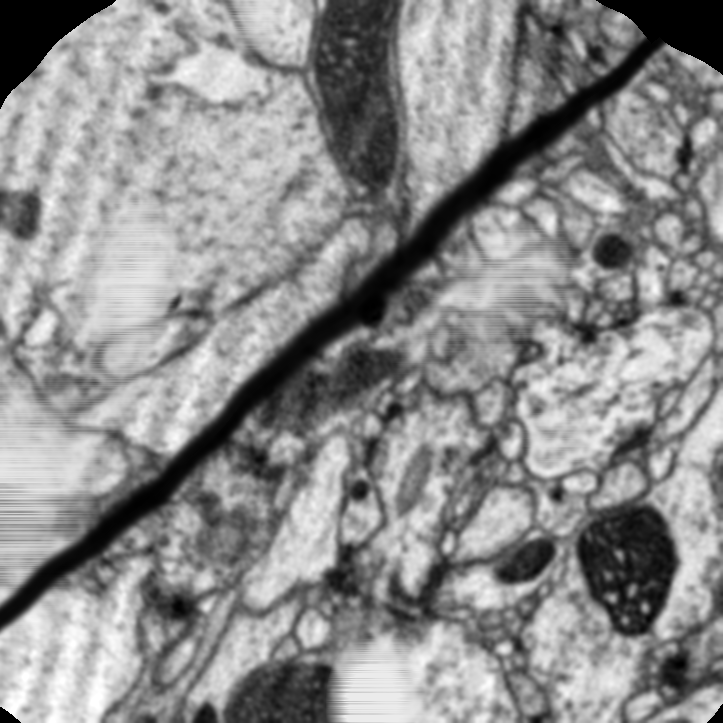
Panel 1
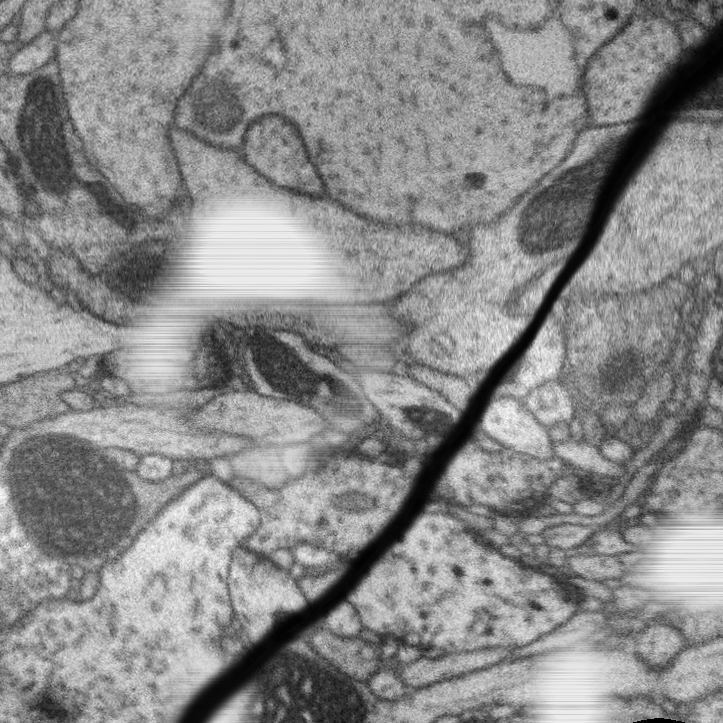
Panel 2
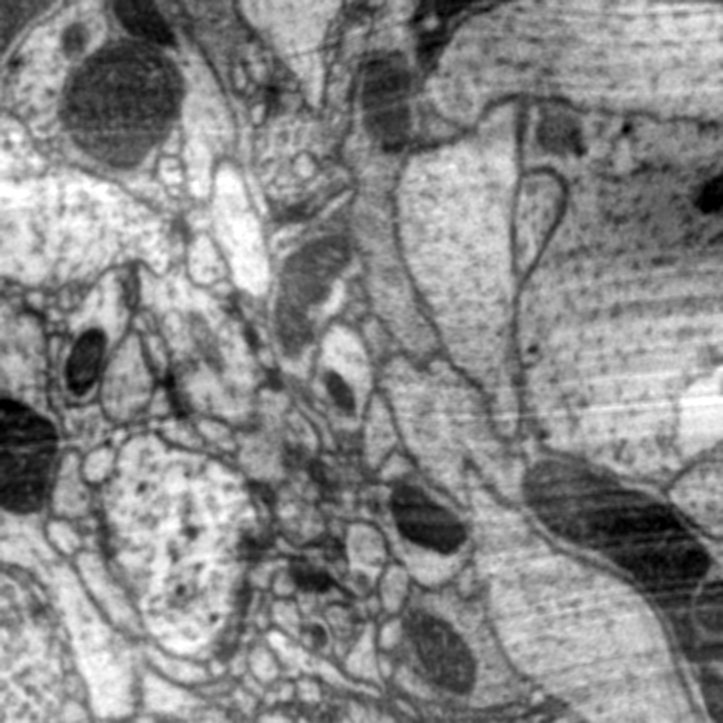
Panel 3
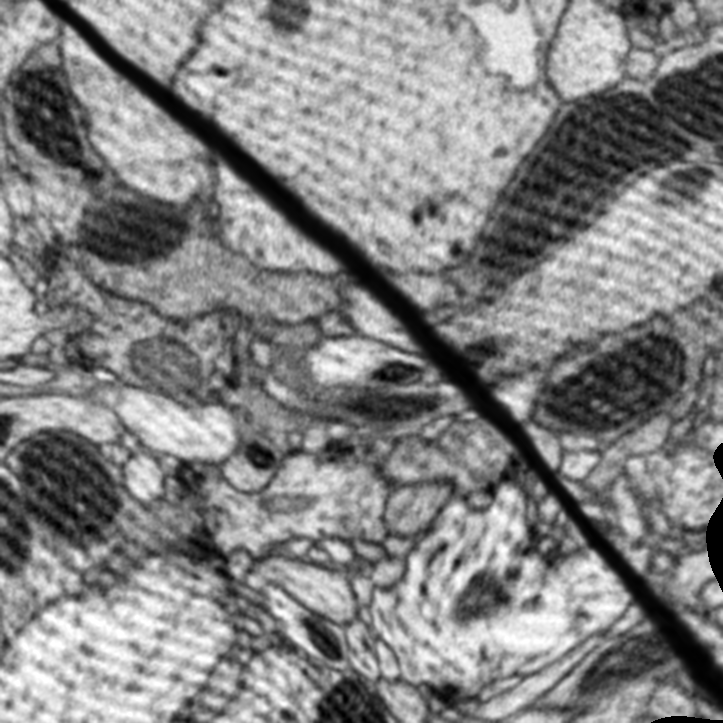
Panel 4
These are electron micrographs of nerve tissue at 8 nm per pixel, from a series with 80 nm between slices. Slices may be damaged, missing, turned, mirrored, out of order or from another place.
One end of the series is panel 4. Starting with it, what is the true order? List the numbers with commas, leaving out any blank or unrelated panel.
4, 1, 3, 2

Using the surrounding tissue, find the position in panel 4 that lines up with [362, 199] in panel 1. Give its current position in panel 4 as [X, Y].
[461, 270]

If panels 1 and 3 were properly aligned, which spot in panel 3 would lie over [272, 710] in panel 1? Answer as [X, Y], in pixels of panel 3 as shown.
[131, 94]

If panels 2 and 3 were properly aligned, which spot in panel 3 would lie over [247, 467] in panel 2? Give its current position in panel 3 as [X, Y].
[198, 251]

